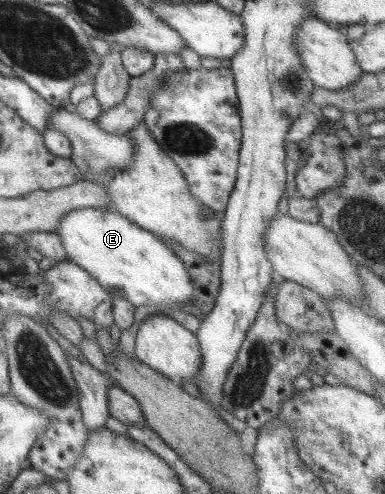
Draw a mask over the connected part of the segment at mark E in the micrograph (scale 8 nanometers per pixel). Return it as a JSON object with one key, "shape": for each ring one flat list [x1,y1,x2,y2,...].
{"shape":[[72,209,68,211,59,222,56,234,63,245,63,251,67,260,78,265,90,277,99,283,99,286,107,291,111,297,117,295,129,301,133,308,147,306,158,307,159,310,174,308,175,306,187,306,193,294,193,285,189,281,189,275,183,263,171,248,155,234,141,229,141,226,131,223,120,213,108,209]]}

